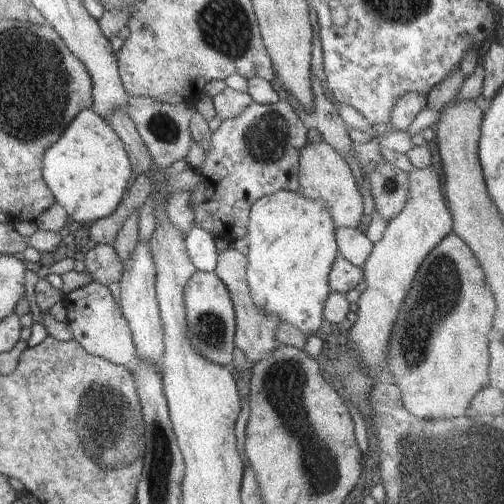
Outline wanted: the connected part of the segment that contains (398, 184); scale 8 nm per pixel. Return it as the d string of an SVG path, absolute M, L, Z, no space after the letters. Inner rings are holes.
M382 162L370 174L370 188L375 210L392 221L402 213L408 195L408 178L402 170Z

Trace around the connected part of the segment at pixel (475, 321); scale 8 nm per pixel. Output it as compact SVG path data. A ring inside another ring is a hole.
M448 234L418 268L412 287L398 310L387 347L385 368L394 376L394 384L400 388L401 402L406 410L422 420L466 416L470 398L490 383L488 332L493 334L496 310L494 296L472 250L456 234Z

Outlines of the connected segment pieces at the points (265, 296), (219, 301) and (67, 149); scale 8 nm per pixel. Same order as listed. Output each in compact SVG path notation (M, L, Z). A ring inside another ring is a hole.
M282 190L260 198L250 210L248 232L247 286L262 315L273 315L292 326L306 339L324 326L324 308L331 294L329 275L339 255L335 242L335 225L330 212L321 201L305 198L300 193Z
M197 271L184 288L184 305L194 349L212 363L224 367L230 365L235 348L236 322L234 306L224 282L215 272Z
M91 109L82 110L74 118L43 159L43 178L55 203L66 210L69 218L87 227L114 213L123 200L132 170L116 132Z

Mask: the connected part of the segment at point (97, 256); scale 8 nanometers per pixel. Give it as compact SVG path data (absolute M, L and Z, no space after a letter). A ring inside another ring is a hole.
M96 245L86 254L84 263L93 282L97 281L106 287L110 282L119 282L125 270L121 257L112 245Z

